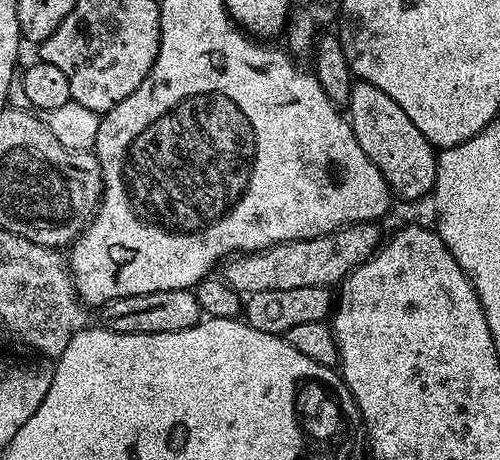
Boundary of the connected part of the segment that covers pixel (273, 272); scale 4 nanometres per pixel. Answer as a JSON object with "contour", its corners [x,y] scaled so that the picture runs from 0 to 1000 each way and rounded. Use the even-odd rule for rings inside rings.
{"contour":[[[708,485],[630,520],[594,520],[590,528],[554,528],[526,546],[496,546],[462,554],[442,574],[440,598],[472,635],[498,637],[528,628],[592,628],[682,617],[708,583],[746,554],[766,526],[758,487]]]}

